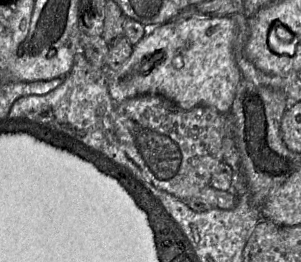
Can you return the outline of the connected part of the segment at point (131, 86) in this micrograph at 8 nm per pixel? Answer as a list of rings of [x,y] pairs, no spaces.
[[[232,16],[168,21],[149,28],[120,69],[106,69],[109,93],[115,104],[139,95],[154,94],[171,100],[183,110],[206,106],[228,114],[242,80],[233,55],[235,35]]]

